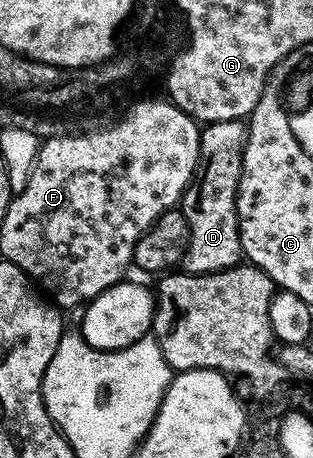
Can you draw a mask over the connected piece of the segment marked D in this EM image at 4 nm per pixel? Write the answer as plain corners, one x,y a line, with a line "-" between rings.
214,121
205,124
200,130
200,154
192,182
186,187
184,198
179,208
186,215
186,223
190,227
188,249
184,253
182,269
185,273
213,273
229,269
241,264
242,250
240,247
240,224
236,214
236,196
240,182
240,168
244,158
244,139
246,125
239,121

